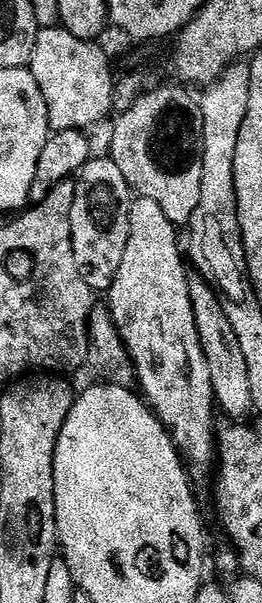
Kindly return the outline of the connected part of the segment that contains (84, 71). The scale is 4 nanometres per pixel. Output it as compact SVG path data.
M64 26L43 28L38 31L31 71L35 82L39 82L39 90L43 90L43 98L47 102L49 127L53 132L63 130L89 130L92 124L97 124L105 115L113 112L113 86L115 75L109 65L109 56L100 48L100 43L83 38L75 38Z

